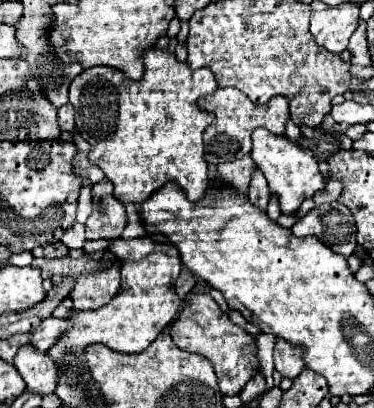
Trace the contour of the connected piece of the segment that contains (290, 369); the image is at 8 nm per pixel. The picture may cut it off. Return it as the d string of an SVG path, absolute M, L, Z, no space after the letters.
M278 338L276 348L274 348L274 366L276 370L284 376L294 380L302 370L304 370L304 348Z

